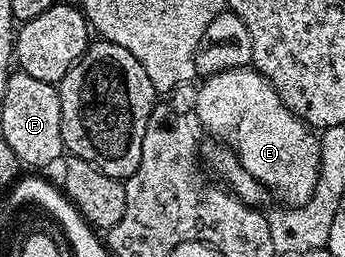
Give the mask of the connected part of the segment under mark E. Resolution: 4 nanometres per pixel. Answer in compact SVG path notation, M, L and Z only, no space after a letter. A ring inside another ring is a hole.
M253 67L233 68L229 71L218 72L212 77L202 78L199 90L195 93L195 113L199 116L198 124L208 129L211 133L216 133L219 137L224 137L226 144L234 149L235 156L238 157L241 167L245 167L245 171L249 171L249 175L253 179L257 179L259 184L272 189L277 196L280 197L280 202L286 203L288 206L304 205L309 199L309 195L313 195L313 187L317 187L317 179L319 178L319 137L316 130L312 129L310 125L306 125L296 113L289 111L289 107L285 107L285 103L281 103L281 99L277 95L274 87L257 72Z

